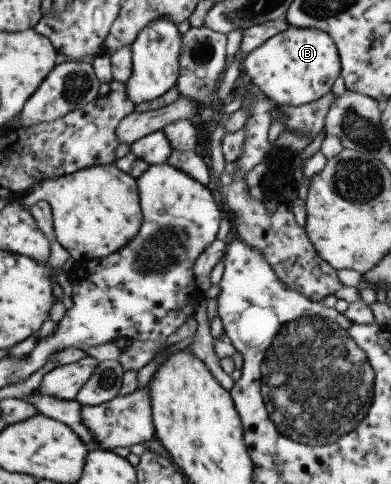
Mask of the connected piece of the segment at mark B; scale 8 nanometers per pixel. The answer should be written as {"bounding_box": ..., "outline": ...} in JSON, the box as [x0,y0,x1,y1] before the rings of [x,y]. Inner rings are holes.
{"bounding_box":[244,26,340,107],"outline":[[[288,26],[247,56],[245,73],[244,77],[259,86],[275,106],[295,107],[326,96],[340,75],[340,64],[336,47],[325,31]]]}

